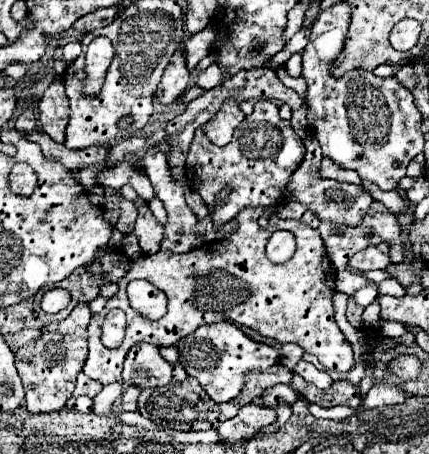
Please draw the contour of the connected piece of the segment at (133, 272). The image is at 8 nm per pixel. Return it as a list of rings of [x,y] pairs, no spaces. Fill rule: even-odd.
[[[262,207],[242,209],[234,217],[238,219],[238,231],[234,231],[230,239],[216,239],[214,243],[204,243],[202,247],[182,255],[158,251],[156,255],[136,259],[128,275],[118,283],[118,295],[108,299],[108,305],[90,319],[90,353],[84,363],[84,373],[102,385],[122,383],[120,367],[134,343],[146,341],[156,343],[158,347],[174,345],[200,325],[214,321],[234,321],[258,331],[262,337],[274,339],[276,343],[296,343],[304,351],[316,355],[326,369],[348,373],[354,367],[352,345],[344,341],[344,335],[334,321],[332,295],[336,271],[330,267],[318,229],[294,219],[284,221],[278,215],[270,215],[270,223],[266,227],[258,227],[258,215],[262,215]],[[280,229],[290,231],[296,237],[296,253],[292,259],[278,265],[266,257],[266,243],[272,233]],[[134,279],[146,279],[168,297],[168,311],[160,321],[144,319],[128,305],[126,285]],[[114,307],[124,309],[128,327],[122,345],[118,349],[106,349],[100,343],[100,327],[106,313]]]

